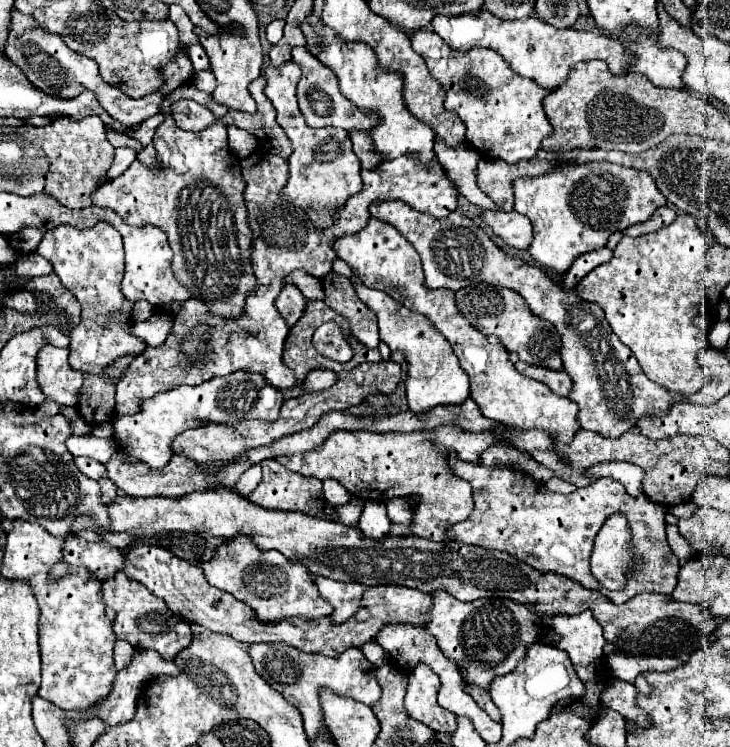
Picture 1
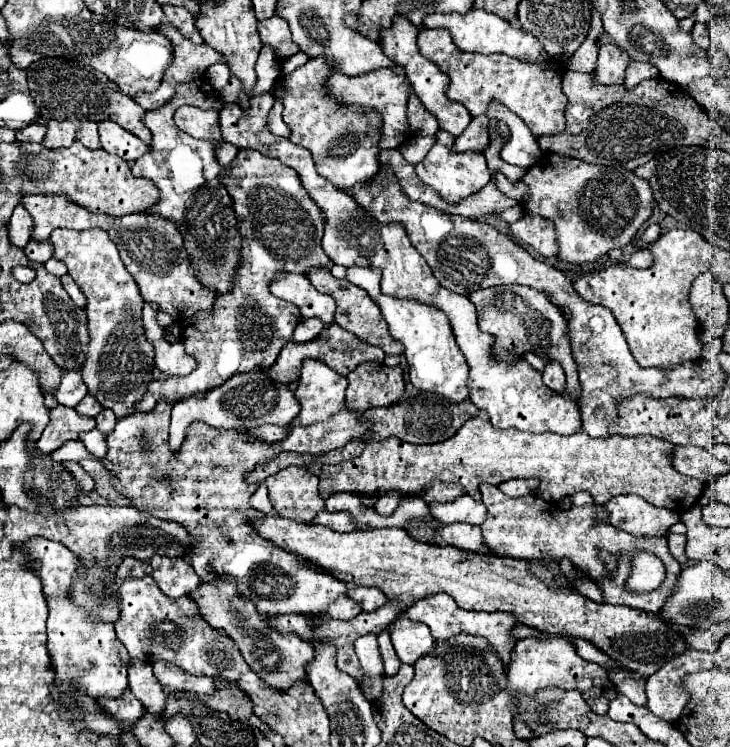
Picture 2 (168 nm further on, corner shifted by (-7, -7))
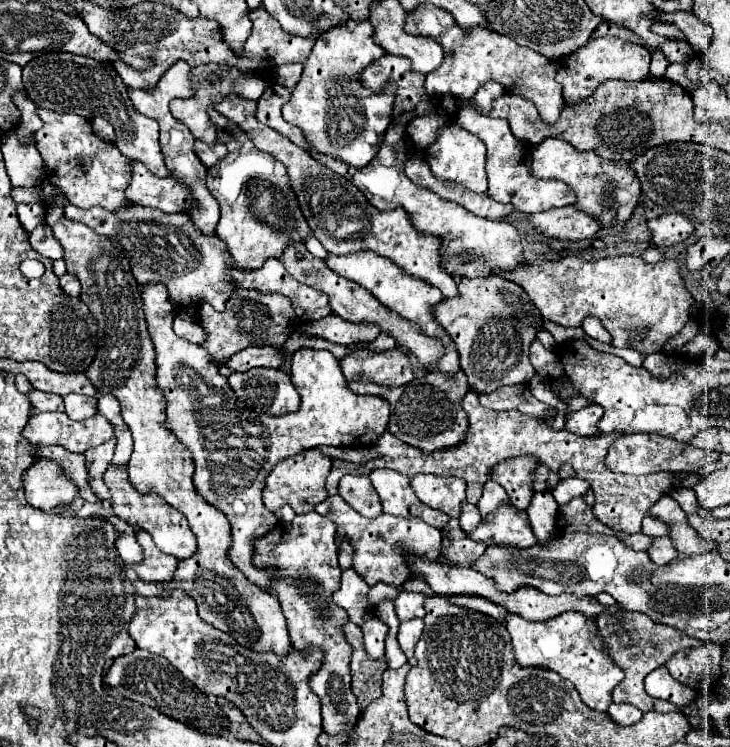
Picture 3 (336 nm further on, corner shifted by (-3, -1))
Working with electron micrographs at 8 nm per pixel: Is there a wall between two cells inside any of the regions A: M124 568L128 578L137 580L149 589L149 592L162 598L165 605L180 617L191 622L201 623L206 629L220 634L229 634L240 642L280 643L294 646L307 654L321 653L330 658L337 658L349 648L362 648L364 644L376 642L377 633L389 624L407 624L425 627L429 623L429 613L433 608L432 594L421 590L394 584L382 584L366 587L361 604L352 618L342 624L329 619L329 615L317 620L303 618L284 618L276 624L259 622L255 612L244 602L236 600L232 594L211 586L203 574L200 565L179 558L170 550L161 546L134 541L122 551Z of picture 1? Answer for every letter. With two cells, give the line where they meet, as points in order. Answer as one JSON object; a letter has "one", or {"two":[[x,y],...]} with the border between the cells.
{"A":"one"}

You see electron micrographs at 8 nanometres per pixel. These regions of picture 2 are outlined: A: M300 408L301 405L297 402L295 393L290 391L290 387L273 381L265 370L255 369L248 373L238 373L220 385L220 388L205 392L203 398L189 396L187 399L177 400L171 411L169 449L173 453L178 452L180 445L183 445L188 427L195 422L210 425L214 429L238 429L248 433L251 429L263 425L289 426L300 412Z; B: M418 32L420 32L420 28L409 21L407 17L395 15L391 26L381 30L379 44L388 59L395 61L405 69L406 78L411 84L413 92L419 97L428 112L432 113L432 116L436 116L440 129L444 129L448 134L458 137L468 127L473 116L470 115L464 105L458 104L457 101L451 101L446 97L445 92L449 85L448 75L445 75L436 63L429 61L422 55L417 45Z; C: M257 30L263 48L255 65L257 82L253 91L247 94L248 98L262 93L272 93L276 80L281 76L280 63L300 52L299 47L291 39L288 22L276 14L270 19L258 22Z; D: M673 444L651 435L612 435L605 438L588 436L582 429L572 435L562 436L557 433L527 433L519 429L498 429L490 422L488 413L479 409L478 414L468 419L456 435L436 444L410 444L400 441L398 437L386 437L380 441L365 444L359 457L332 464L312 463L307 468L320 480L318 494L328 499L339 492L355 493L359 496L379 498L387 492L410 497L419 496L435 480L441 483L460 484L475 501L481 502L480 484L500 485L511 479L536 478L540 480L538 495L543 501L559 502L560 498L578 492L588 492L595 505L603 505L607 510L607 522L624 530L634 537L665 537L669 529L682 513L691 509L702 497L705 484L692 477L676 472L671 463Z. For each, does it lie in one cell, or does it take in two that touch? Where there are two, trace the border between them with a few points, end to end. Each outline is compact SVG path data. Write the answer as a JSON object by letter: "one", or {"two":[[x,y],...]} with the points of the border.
{"A":"one","B":"one","C":{"two":[[263,47],[269,46],[272,49],[273,57],[279,63]]},"D":{"two":[[603,505],[612,496],[617,494],[635,493],[655,506],[668,508],[680,516]]}}

